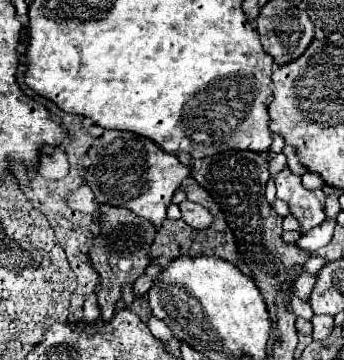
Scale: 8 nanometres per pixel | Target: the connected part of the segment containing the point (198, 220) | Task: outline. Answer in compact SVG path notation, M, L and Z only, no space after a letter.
M182 201L180 205L180 211L182 211L182 219L188 223L188 225L192 225L192 227L196 227L196 229L206 229L210 223L212 223L212 213L206 209L206 207L202 207L202 205L198 205L198 203L192 203L192 201Z

